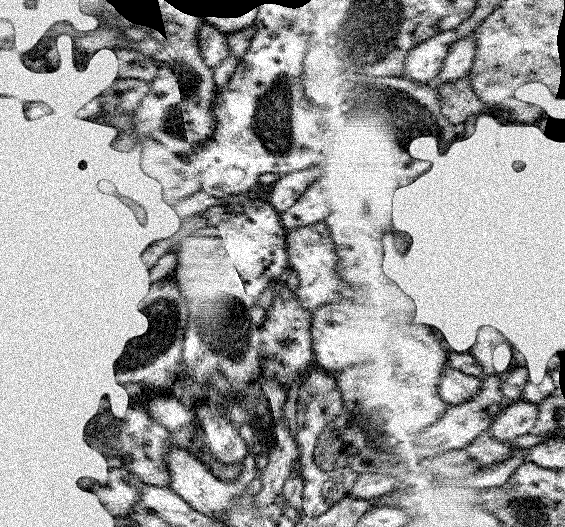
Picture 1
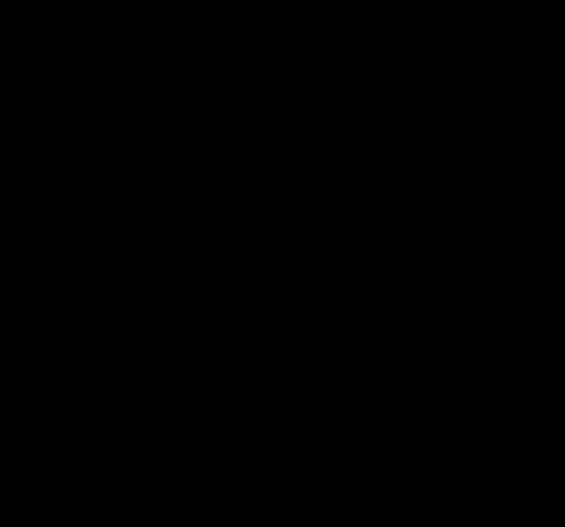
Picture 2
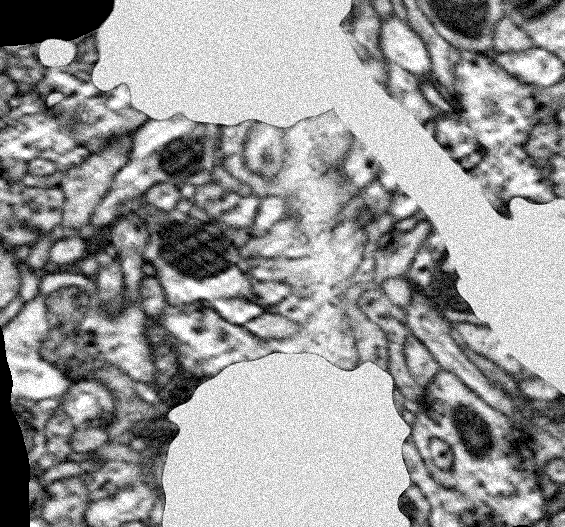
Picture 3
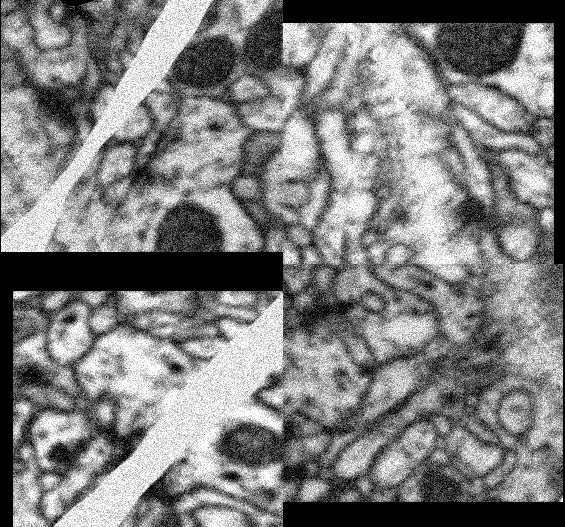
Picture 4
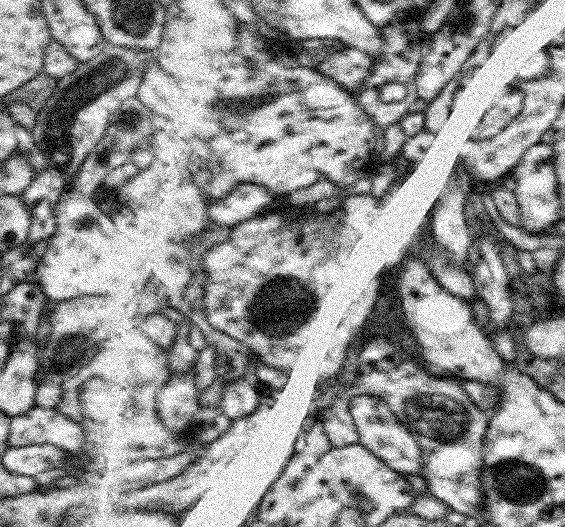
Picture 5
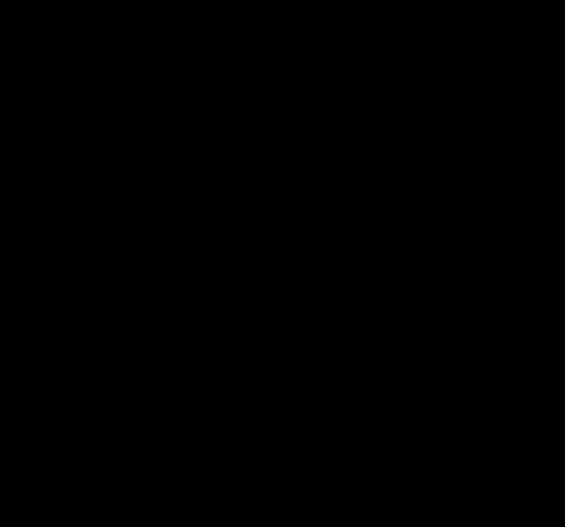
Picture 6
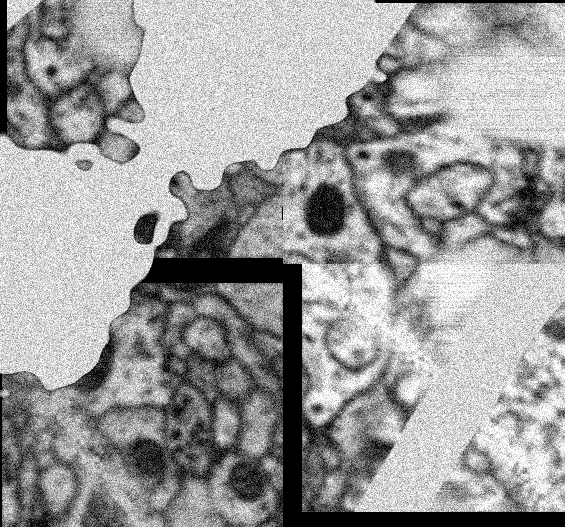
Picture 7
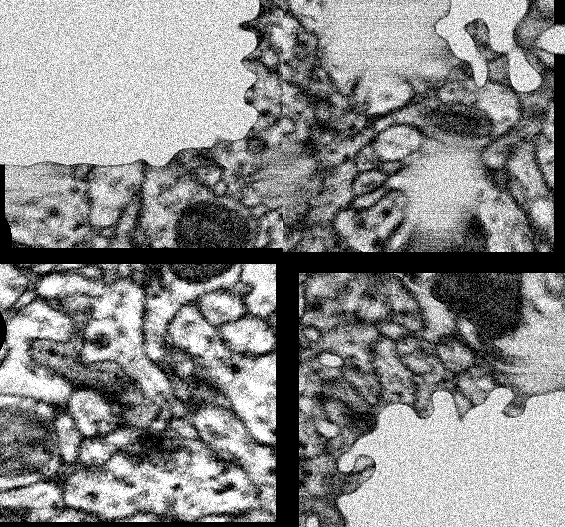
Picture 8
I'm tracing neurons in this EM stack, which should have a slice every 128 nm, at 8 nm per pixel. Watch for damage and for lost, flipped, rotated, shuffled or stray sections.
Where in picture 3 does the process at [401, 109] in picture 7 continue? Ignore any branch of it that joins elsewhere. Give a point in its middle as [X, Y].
[270, 325]

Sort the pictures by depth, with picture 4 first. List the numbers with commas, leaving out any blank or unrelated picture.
4, 3, 8, 7, 5, 1

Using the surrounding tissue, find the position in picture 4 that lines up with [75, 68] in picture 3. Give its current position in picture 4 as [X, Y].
[364, 289]

